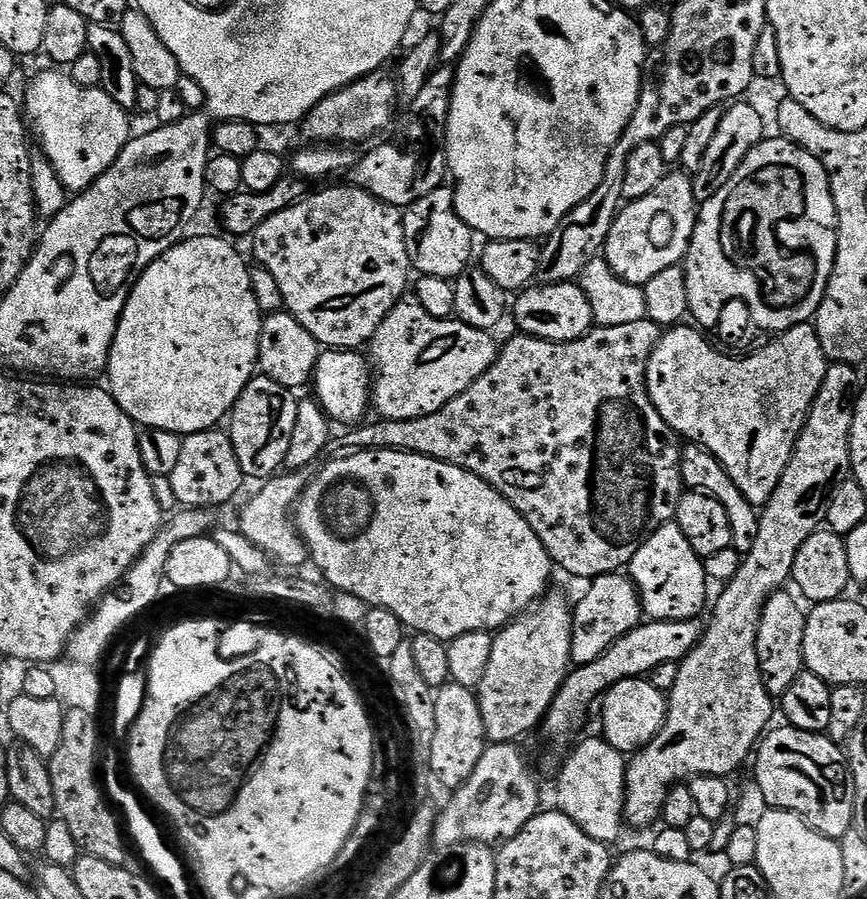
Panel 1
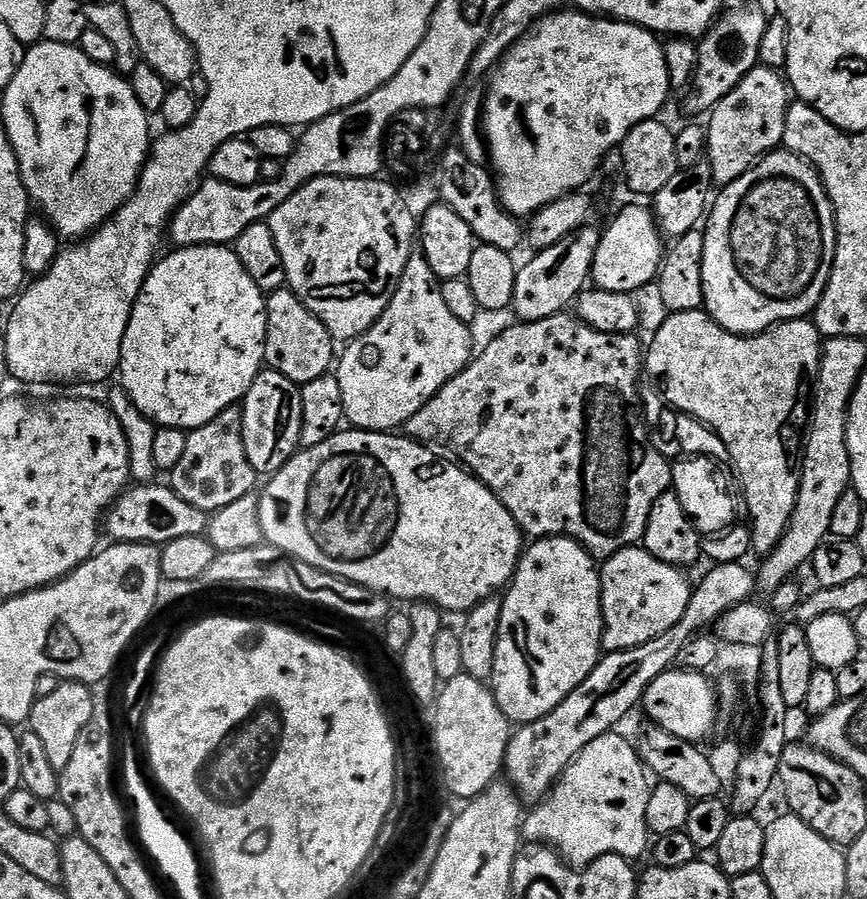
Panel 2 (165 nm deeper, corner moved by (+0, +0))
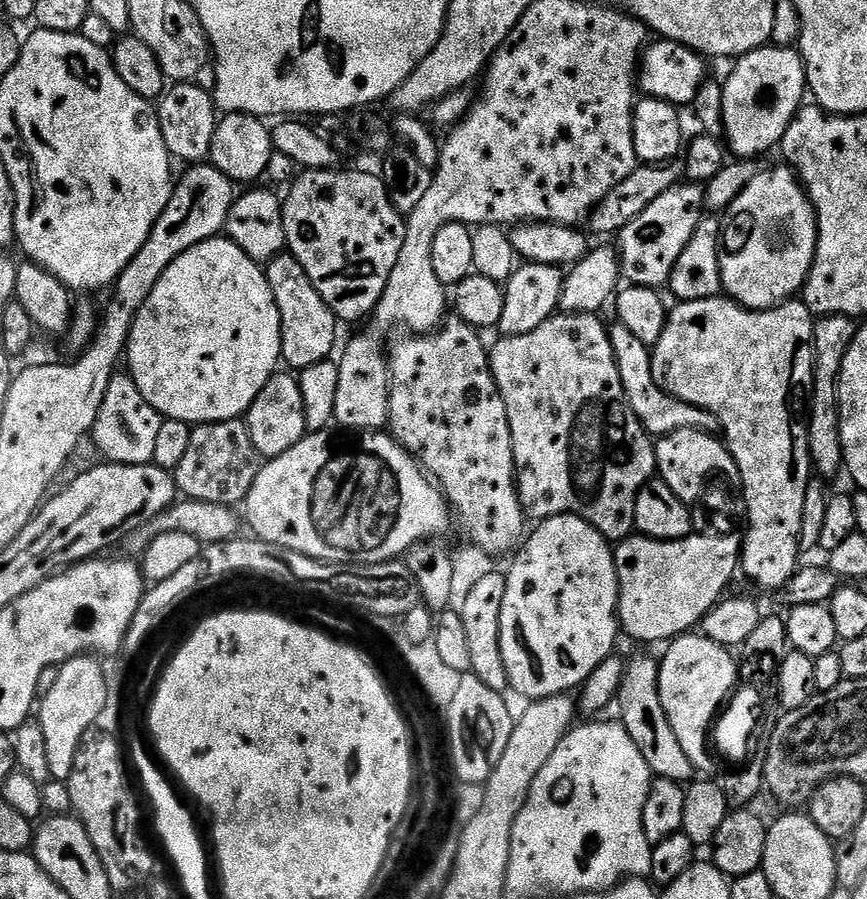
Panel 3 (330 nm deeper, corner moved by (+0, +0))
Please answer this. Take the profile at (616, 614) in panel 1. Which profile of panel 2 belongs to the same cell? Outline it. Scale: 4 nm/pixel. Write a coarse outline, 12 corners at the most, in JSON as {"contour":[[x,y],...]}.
{"contour":[[643,546],[600,568],[605,653],[686,614],[693,585]]}

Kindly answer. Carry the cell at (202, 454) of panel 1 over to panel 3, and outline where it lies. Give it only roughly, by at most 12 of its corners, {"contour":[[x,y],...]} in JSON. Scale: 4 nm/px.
{"contour":[[243,419],[197,424],[174,473],[189,500],[240,506],[261,467]]}

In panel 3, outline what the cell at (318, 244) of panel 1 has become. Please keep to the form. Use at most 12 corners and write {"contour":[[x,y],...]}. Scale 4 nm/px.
{"contour":[[305,171],[284,243],[337,321],[371,317],[405,217],[368,172]]}

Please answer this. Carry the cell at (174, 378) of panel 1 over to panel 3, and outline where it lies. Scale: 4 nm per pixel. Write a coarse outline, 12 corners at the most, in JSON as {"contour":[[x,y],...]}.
{"contour":[[186,250],[138,310],[127,371],[190,425],[239,420],[282,364],[267,271]]}

